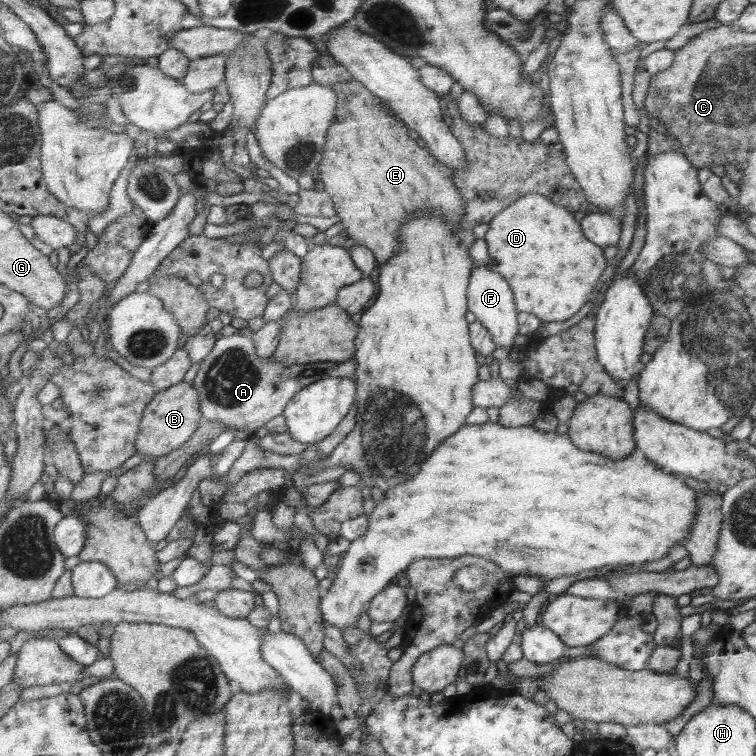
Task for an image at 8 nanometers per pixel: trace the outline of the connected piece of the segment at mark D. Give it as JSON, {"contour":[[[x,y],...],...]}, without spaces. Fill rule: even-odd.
{"contour":[[[537,193],[524,194],[512,205],[489,224],[485,240],[491,257],[485,266],[507,279],[515,294],[519,312],[536,316],[541,323],[563,322],[585,304],[608,261],[601,255],[602,248],[581,234],[579,224],[567,212],[567,208]]]}

